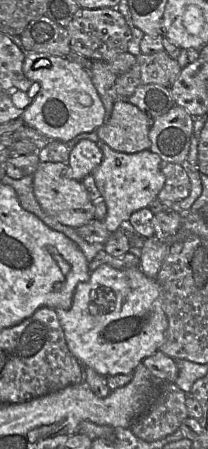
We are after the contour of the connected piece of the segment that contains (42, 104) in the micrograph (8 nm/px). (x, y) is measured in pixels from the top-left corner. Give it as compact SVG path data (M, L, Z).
M26 53L23 72L30 81L39 83L37 95L21 116L27 126L40 131L51 140L69 141L81 133L96 131L106 121L105 106L84 65L49 53Z

